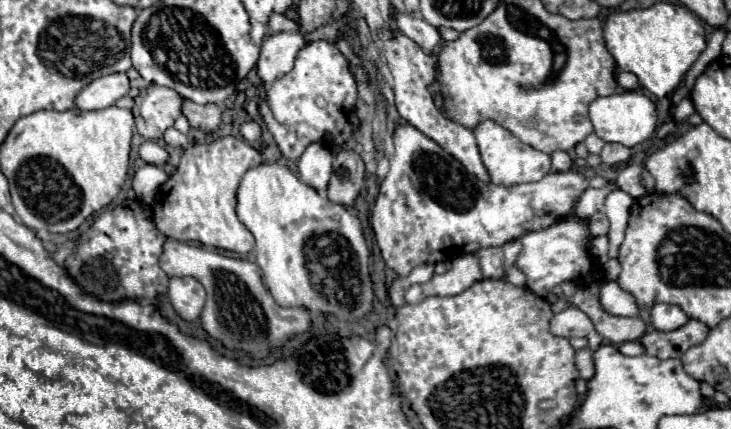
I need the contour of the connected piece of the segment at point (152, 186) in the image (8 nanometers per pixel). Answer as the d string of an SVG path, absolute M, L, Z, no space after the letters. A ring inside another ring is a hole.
M146 164L140 170L136 170L134 180L132 180L132 188L136 190L136 196L144 202L144 204L152 204L154 196L158 192L158 188L168 180L168 174L154 164Z

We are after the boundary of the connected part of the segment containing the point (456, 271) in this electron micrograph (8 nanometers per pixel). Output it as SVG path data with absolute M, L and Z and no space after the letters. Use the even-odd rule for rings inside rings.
M464 254L452 260L452 266L446 274L434 274L428 282L410 286L404 298L408 304L420 304L428 296L456 296L466 288L470 288L480 278L482 272L476 256Z

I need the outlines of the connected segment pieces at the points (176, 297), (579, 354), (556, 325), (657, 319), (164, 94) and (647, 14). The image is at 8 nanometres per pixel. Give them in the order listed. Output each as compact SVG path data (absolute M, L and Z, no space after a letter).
M170 278L170 290L168 290L170 302L174 310L184 318L184 320L196 320L202 312L206 292L204 286L192 278Z
M590 348L576 350L576 366L580 370L582 380L588 382L594 376L594 360L592 360L592 350Z
M574 306L554 314L554 318L550 320L550 332L556 336L564 336L564 338L586 336L590 342L588 346L592 350L596 350L602 344L602 336L594 330L592 320L588 320L588 316Z
M654 304L650 308L650 324L656 330L676 330L688 322L688 316L684 316L682 308L676 304Z
M150 84L134 98L134 120L140 136L152 140L162 138L162 134L174 124L174 120L182 114L184 98L172 88Z
M658 2L644 10L612 12L604 26L604 40L616 66L636 74L638 82L656 98L674 92L690 66L706 48L706 30L700 18L682 4Z

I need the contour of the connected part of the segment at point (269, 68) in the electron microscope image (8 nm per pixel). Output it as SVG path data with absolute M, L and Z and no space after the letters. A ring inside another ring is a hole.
M302 30L270 34L262 44L258 60L258 76L264 80L264 84L272 84L276 78L288 74L294 66L298 50L304 48L304 44L306 38Z

